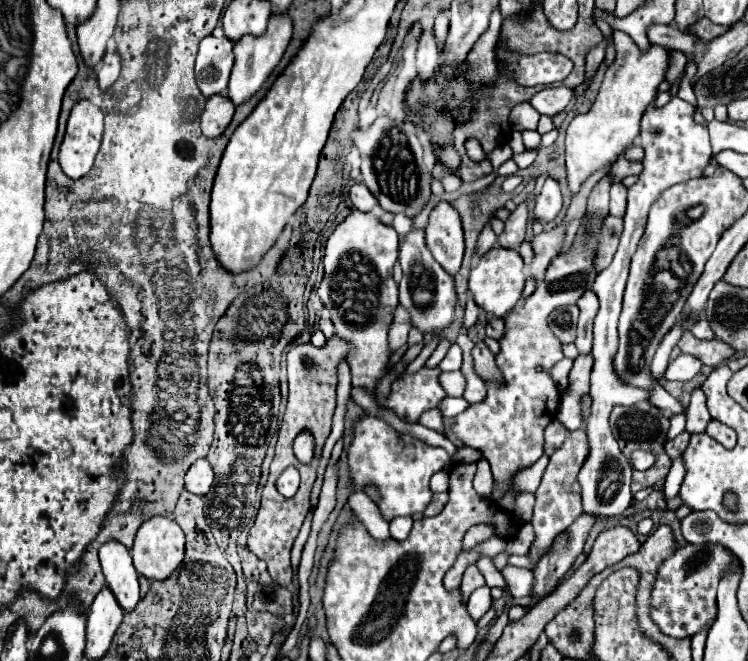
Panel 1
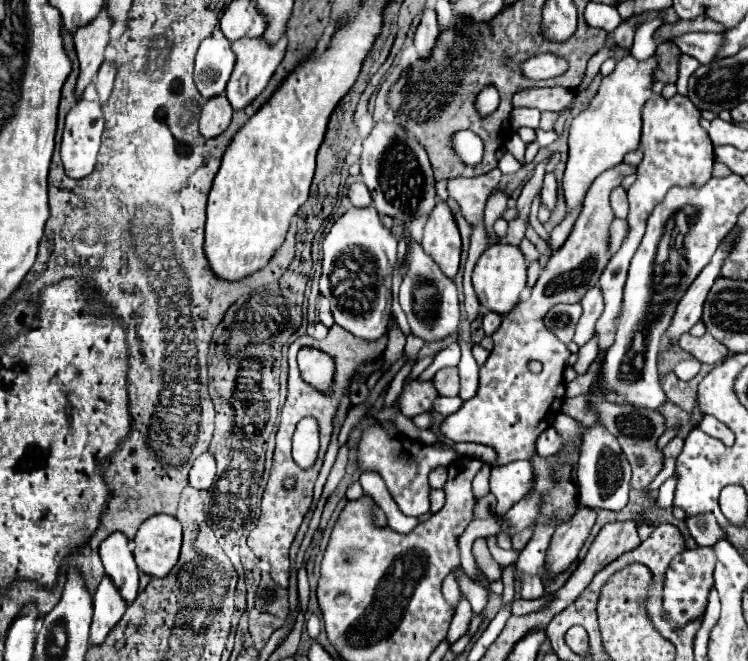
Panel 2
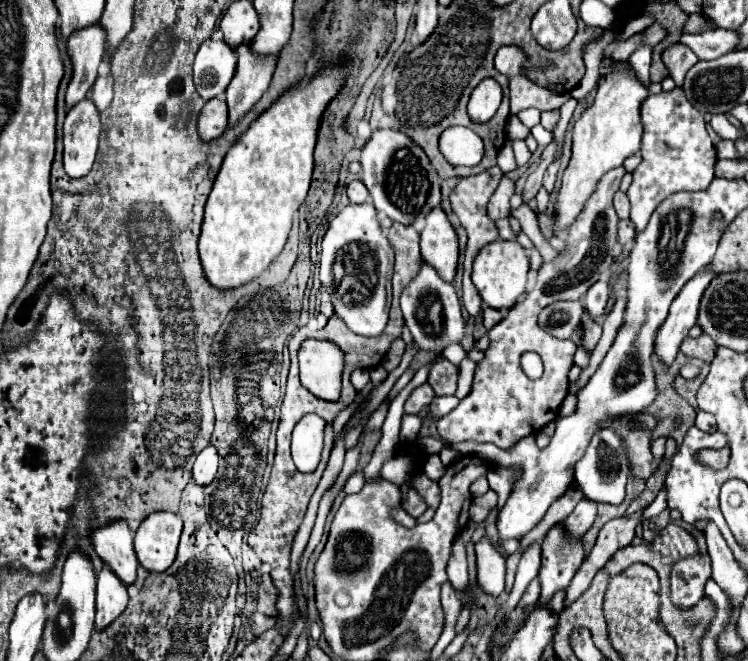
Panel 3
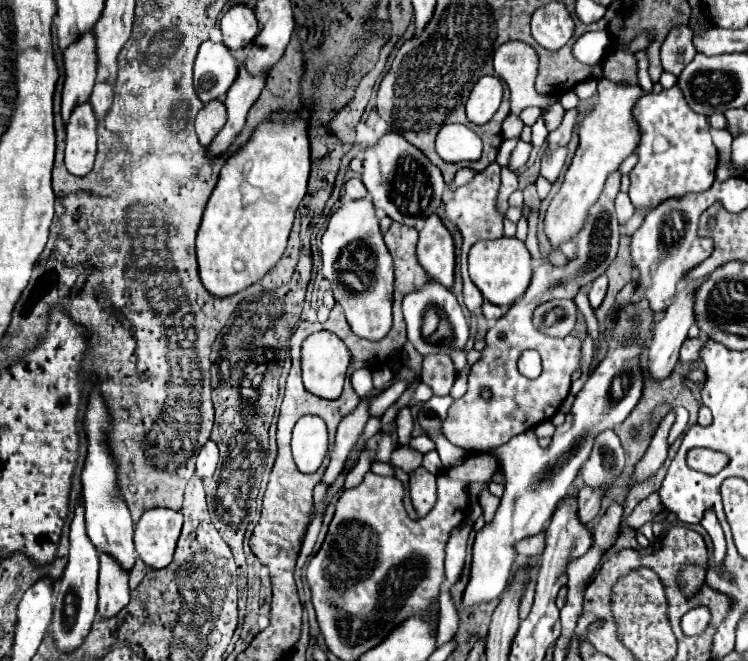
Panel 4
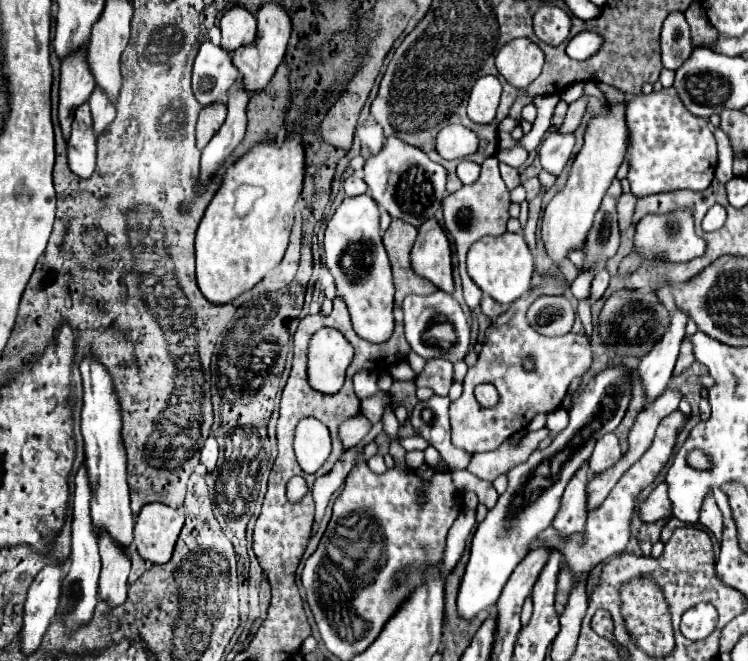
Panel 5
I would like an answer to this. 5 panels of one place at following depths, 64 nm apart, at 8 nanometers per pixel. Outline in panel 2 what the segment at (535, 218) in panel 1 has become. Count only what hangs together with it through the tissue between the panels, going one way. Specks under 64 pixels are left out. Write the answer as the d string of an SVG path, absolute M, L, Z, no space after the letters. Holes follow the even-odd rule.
M546 174L544 178L544 186L540 190L540 202L552 212L556 208L556 198L558 198L558 184L556 184L556 178L554 174Z

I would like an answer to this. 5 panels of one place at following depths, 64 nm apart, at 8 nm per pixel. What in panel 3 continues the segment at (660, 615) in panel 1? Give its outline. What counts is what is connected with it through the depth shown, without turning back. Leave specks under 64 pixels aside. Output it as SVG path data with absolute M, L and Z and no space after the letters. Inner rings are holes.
M694 554L694 556L688 556L688 558L682 558L678 560L674 566L672 566L672 572L670 572L670 598L672 598L672 604L676 608L692 608L698 604L698 600L704 596L704 586L710 578L710 556L708 554Z

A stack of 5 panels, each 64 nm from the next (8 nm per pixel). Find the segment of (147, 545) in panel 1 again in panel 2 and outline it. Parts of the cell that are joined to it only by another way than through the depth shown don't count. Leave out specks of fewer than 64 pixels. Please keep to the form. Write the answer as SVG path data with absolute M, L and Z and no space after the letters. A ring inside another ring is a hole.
M160 514L148 518L134 538L134 560L138 568L154 578L164 578L178 562L182 546L182 526L174 516Z

